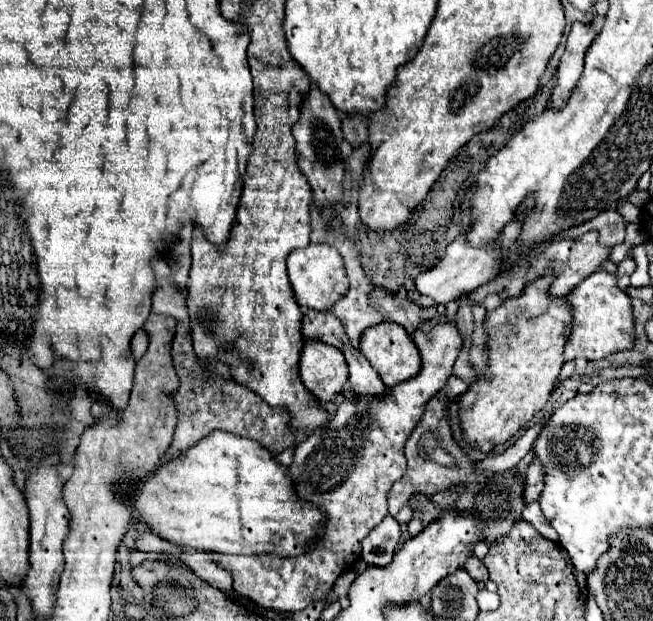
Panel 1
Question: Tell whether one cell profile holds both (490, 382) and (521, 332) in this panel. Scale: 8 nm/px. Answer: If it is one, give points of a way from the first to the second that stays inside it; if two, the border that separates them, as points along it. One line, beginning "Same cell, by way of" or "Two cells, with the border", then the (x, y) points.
Same cell, by way of (519, 373)

